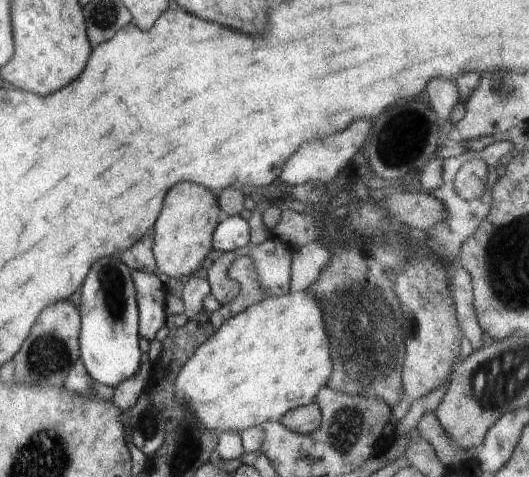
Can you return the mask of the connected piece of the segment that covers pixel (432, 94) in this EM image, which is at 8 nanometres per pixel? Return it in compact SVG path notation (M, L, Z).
M436 78L436 80L428 82L425 91L428 100L430 100L429 105L436 113L441 124L448 121L453 106L459 100L459 92L455 85L455 80L450 82L450 80L444 80L444 78Z

